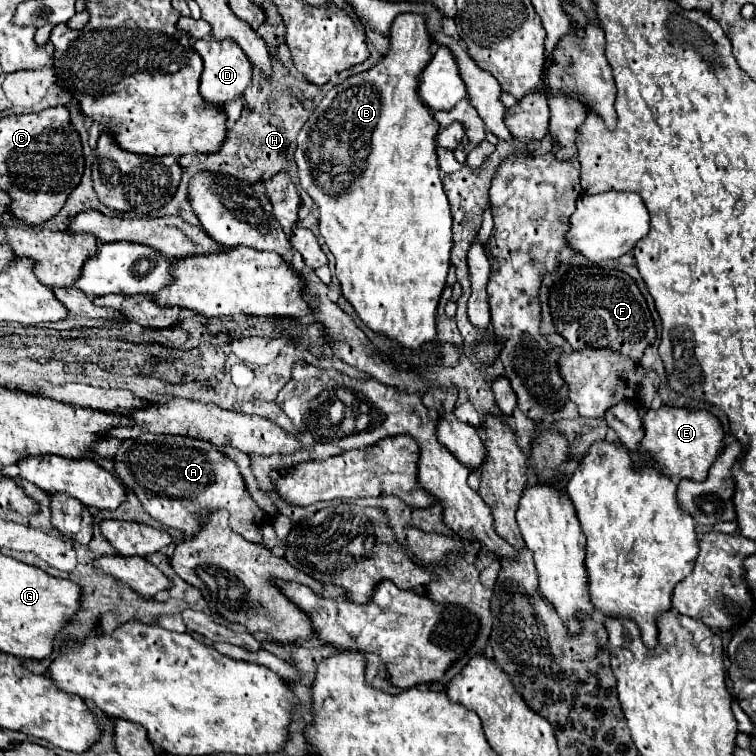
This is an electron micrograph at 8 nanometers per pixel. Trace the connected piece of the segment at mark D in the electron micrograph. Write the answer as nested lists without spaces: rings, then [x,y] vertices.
[[[206,37],[194,43],[194,51],[198,49],[198,55],[204,61],[204,71],[200,79],[200,93],[202,97],[212,105],[224,105],[226,101],[240,97],[244,89],[250,85],[252,79],[252,63],[246,59],[246,53],[240,51],[238,43],[234,41],[218,41],[214,37]]]

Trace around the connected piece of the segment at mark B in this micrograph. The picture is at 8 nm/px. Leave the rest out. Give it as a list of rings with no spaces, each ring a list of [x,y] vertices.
[[[402,13],[394,19],[394,25],[390,27],[390,47],[388,53],[382,57],[378,65],[372,69],[352,75],[346,81],[338,83],[332,91],[326,93],[322,103],[312,111],[308,123],[298,133],[298,149],[294,153],[294,159],[298,163],[298,177],[302,189],[314,199],[314,203],[320,209],[320,233],[324,237],[324,243],[336,257],[336,275],[342,287],[342,295],[350,301],[358,317],[376,333],[382,333],[390,339],[396,339],[402,347],[418,349],[424,343],[432,343],[436,339],[436,305],[442,295],[442,289],[446,285],[446,275],[450,267],[450,249],[452,249],[452,215],[448,207],[448,199],[440,181],[438,173],[438,157],[436,157],[436,135],[438,135],[438,121],[434,119],[430,107],[426,107],[418,99],[418,79],[426,67],[426,63],[432,59],[432,37],[426,29],[426,17],[418,13]]]

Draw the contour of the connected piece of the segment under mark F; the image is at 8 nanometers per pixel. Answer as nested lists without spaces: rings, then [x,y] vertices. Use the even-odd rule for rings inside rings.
[[[572,251],[566,265],[560,261],[558,267],[542,277],[540,305],[548,301],[554,327],[574,349],[608,347],[616,353],[630,355],[640,361],[644,349],[656,339],[656,325],[652,313],[640,293],[636,281],[624,271],[610,269],[604,265],[590,265],[580,253]]]

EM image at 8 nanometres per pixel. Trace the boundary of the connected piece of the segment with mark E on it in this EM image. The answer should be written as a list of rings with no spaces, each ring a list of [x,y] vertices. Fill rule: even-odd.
[[[668,407],[648,409],[644,415],[644,439],[640,449],[654,455],[652,461],[642,461],[656,467],[670,479],[692,479],[704,481],[708,477],[708,469],[722,453],[722,423],[706,409],[688,409],[688,407]]]

